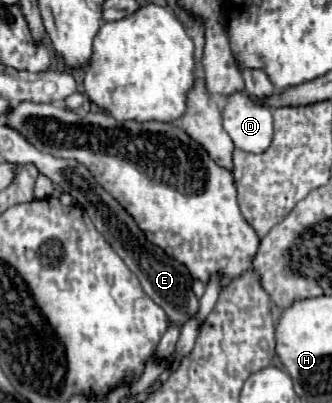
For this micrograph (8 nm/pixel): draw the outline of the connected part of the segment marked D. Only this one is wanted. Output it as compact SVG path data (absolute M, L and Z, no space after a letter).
M232 92L226 98L222 110L224 130L232 138L234 146L260 154L270 146L272 138L272 114L270 108L252 98L248 92Z

